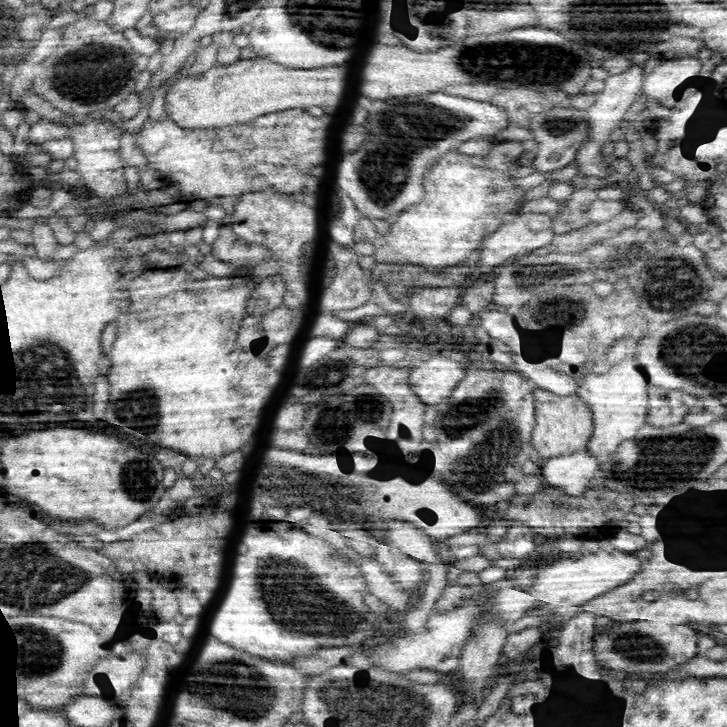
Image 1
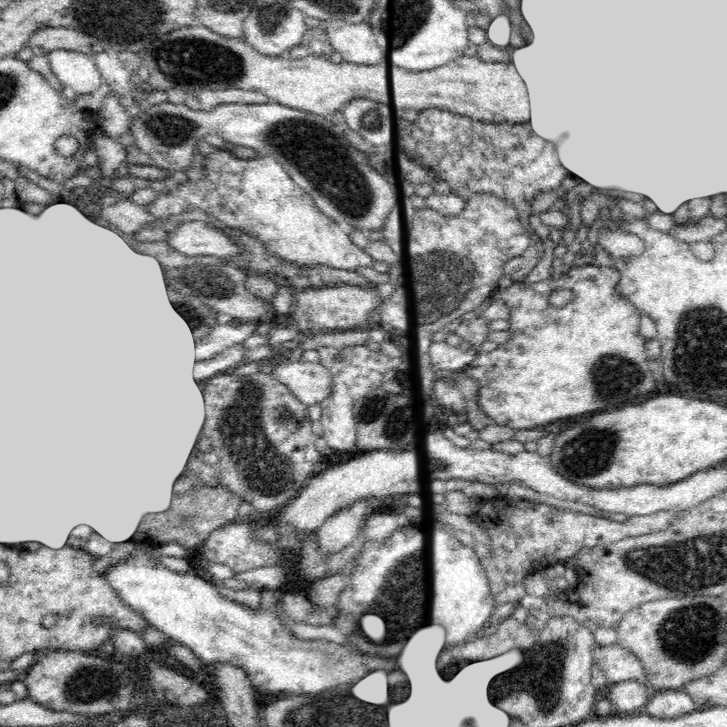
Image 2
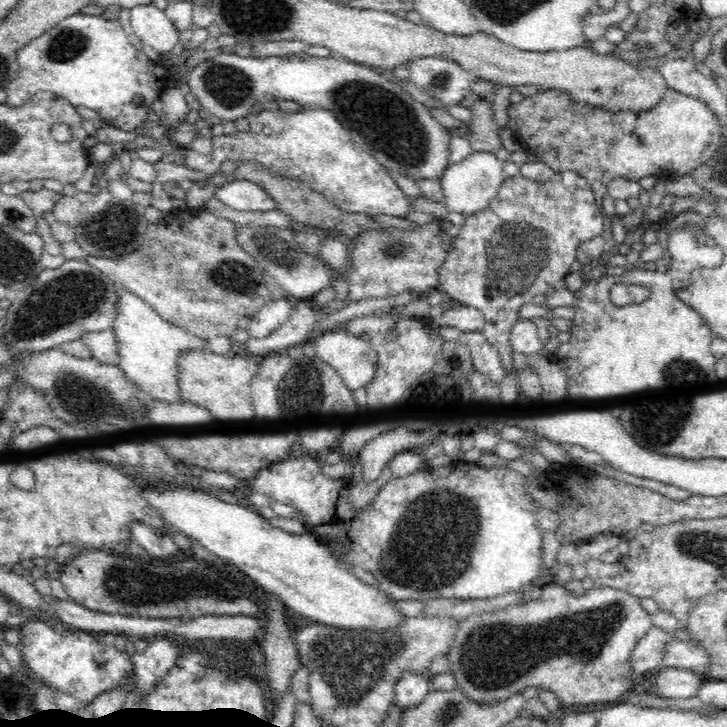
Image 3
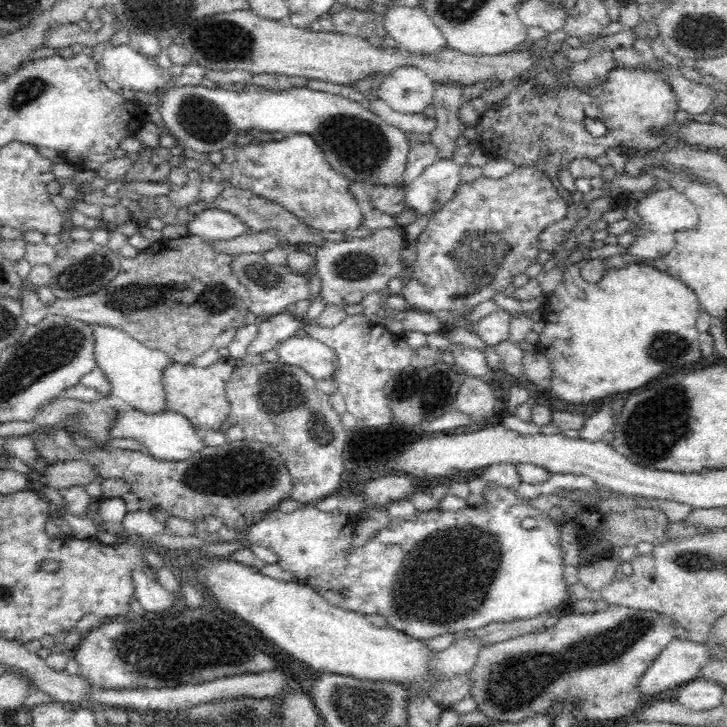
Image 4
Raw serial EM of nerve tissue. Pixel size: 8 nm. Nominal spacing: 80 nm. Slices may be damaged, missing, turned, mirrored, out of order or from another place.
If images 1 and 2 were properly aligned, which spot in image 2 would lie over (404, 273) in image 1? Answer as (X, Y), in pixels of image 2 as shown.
(348, 289)

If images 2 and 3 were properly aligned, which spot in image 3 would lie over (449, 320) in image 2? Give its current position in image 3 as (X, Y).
(531, 299)

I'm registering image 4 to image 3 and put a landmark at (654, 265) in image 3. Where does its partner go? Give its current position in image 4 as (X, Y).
(633, 240)

